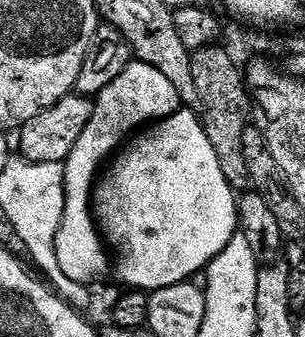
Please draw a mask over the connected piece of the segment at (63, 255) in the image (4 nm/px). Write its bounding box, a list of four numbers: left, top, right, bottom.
[55,59,180,287]

